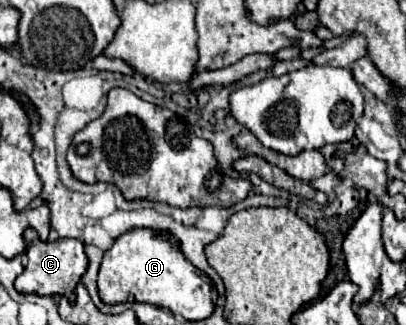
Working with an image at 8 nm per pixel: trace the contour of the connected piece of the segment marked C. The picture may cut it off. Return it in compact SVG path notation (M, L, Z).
M58 239L58 241L36 241L28 247L28 265L22 275L16 277L16 291L22 295L66 295L70 293L80 277L86 273L88 259L84 253L84 243L78 239Z

